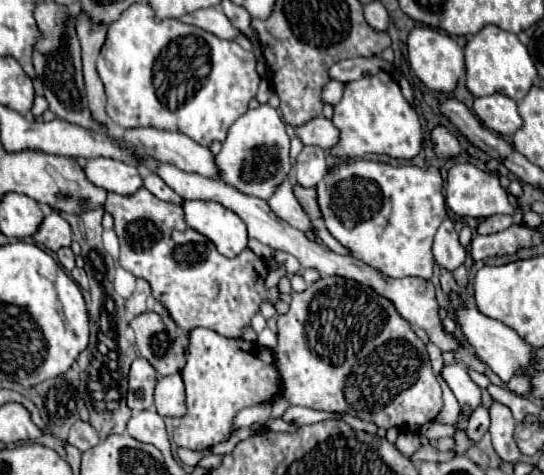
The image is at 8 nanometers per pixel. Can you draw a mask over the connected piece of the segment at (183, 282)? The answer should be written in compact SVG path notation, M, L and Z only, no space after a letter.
M139 188L135 194L129 196L109 192L105 210L111 212L111 216L115 218L115 234L121 246L121 254L117 260L119 266L131 272L135 278L143 278L149 282L151 296L165 306L165 310L179 328L193 330L193 328L219 326L221 330L221 306L227 304L227 308L231 306L231 338L243 338L243 330L251 326L251 318L259 312L261 302L275 304L279 300L277 288L265 288L269 266L261 256L257 256L251 248L245 248L235 258L219 254L209 238L205 238L203 234L195 232L185 224L181 206L159 200L147 188Z

